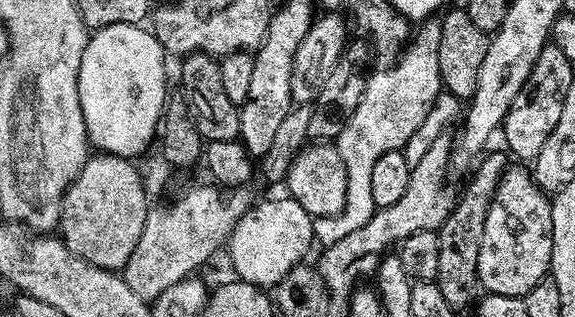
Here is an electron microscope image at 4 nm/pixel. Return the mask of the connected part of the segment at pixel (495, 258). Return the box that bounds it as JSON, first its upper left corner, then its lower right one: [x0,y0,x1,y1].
[477,164,551,299]

